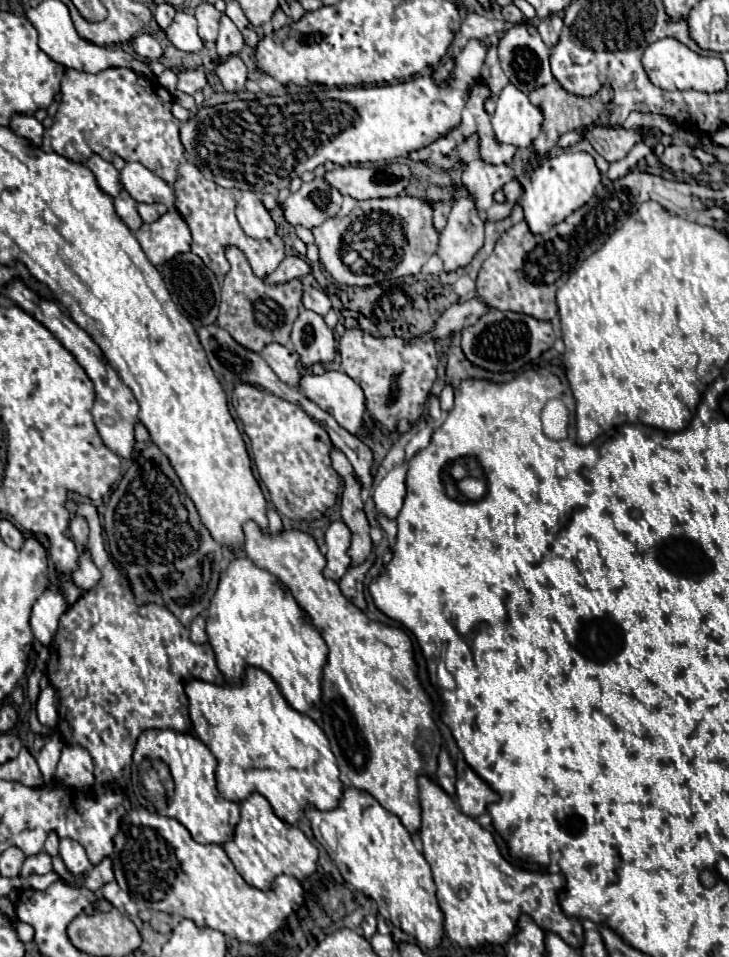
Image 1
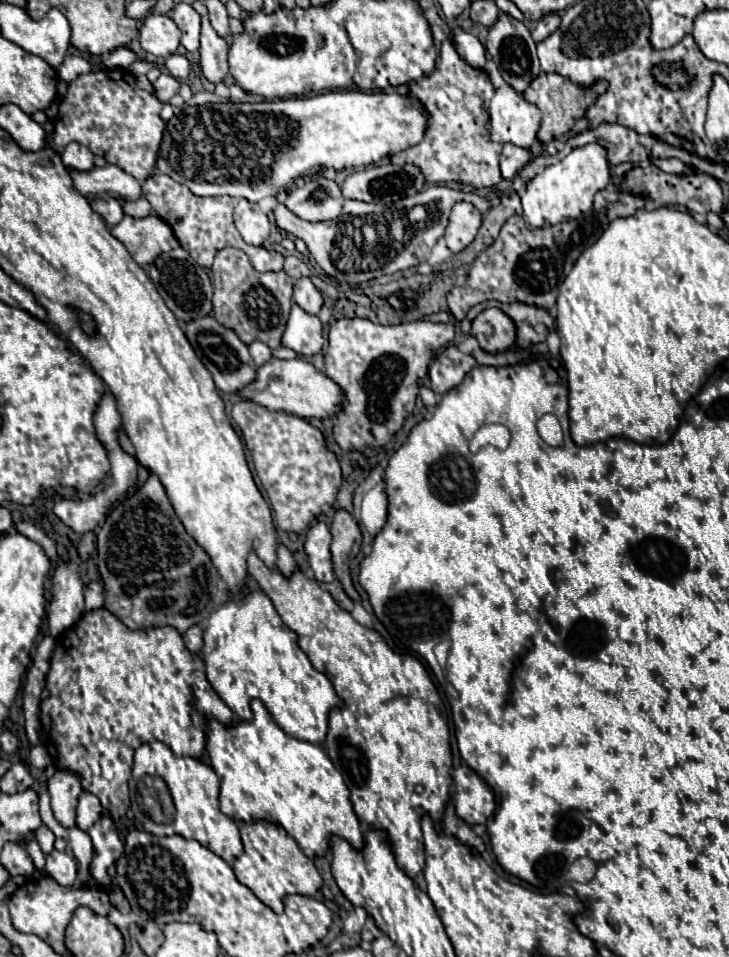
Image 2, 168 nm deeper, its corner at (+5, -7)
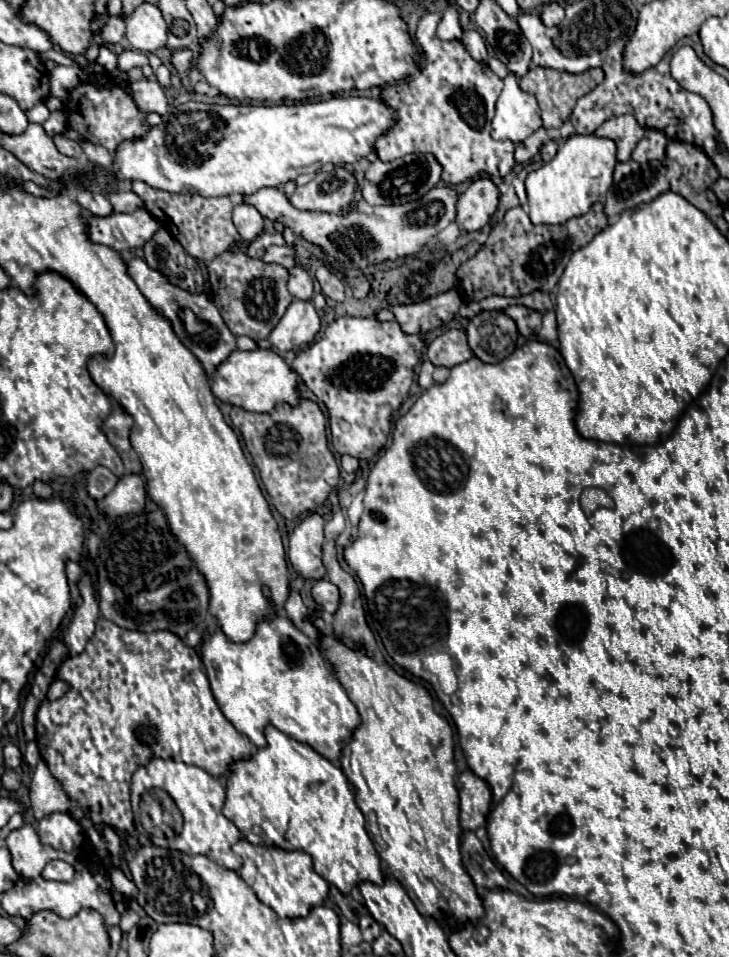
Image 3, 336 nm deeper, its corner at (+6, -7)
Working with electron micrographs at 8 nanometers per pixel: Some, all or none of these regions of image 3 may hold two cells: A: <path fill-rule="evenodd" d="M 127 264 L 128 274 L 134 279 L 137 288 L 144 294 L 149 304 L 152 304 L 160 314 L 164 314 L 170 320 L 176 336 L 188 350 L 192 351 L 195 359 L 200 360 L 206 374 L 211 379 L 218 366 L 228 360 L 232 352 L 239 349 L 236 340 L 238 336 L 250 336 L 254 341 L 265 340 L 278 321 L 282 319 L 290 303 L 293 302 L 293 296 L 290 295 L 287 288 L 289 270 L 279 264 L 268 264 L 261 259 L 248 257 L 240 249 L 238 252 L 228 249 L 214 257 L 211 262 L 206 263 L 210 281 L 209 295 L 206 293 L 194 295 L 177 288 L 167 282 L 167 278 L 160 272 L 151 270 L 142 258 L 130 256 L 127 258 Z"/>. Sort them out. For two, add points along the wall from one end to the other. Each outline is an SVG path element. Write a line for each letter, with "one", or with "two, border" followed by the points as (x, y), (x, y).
A: two, border (209, 295), (223, 321), (236, 337)

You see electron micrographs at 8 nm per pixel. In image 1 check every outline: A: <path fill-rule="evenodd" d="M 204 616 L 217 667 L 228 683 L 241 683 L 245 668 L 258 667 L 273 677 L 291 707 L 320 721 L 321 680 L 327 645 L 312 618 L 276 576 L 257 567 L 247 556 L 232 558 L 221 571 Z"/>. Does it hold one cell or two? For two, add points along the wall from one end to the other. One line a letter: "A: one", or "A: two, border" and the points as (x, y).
A: one

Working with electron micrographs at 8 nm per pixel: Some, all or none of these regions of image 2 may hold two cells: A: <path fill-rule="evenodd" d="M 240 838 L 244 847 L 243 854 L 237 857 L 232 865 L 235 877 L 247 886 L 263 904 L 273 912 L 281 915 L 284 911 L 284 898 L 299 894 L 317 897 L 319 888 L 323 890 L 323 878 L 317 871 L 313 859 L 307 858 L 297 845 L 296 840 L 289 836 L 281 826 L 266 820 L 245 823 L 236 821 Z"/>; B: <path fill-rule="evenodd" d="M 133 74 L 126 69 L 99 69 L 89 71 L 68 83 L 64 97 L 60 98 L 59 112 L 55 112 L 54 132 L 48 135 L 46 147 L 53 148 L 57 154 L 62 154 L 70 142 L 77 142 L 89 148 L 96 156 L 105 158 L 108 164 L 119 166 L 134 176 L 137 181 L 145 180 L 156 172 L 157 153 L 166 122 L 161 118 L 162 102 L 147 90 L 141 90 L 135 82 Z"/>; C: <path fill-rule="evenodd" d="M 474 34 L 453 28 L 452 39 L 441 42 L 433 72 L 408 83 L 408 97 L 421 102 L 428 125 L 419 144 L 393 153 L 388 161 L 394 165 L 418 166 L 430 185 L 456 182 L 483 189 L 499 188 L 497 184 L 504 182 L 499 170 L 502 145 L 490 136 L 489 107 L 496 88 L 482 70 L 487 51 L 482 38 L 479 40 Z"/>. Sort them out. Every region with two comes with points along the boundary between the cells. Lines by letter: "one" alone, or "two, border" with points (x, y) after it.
A: one
B: one
C: two, border (452, 39), (456, 51), (474, 67), (481, 69)

